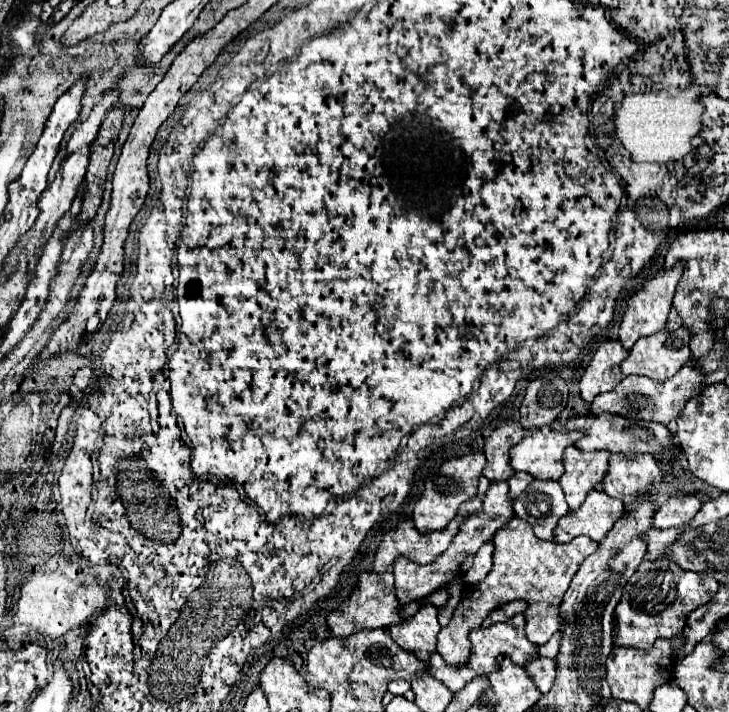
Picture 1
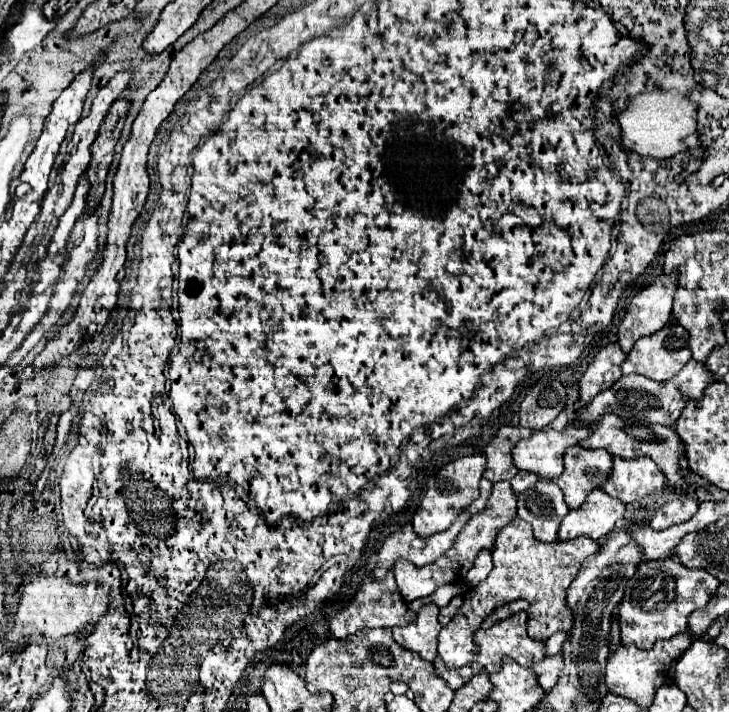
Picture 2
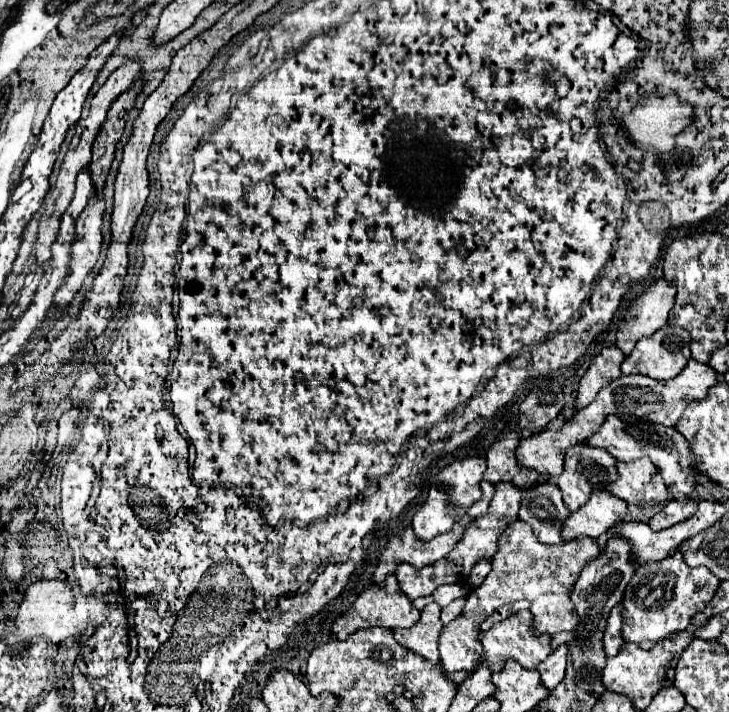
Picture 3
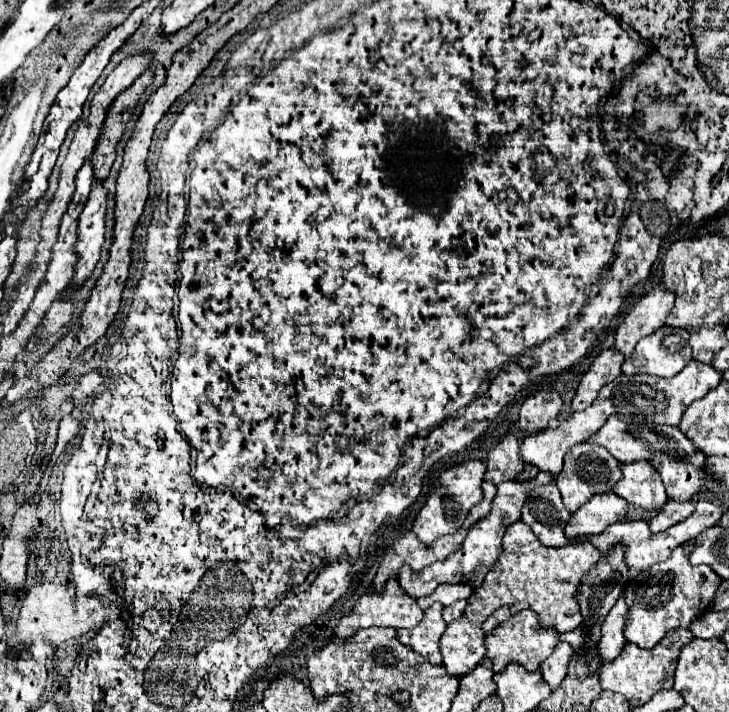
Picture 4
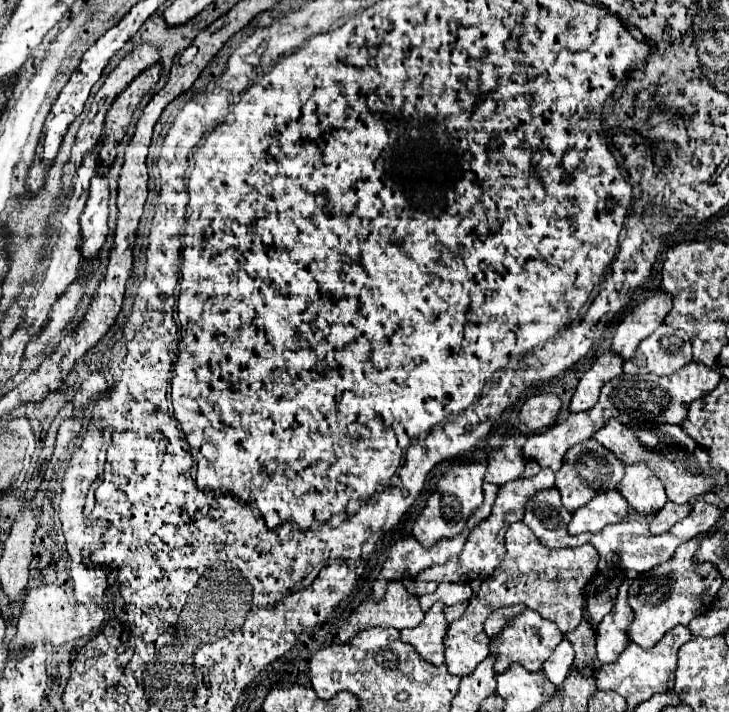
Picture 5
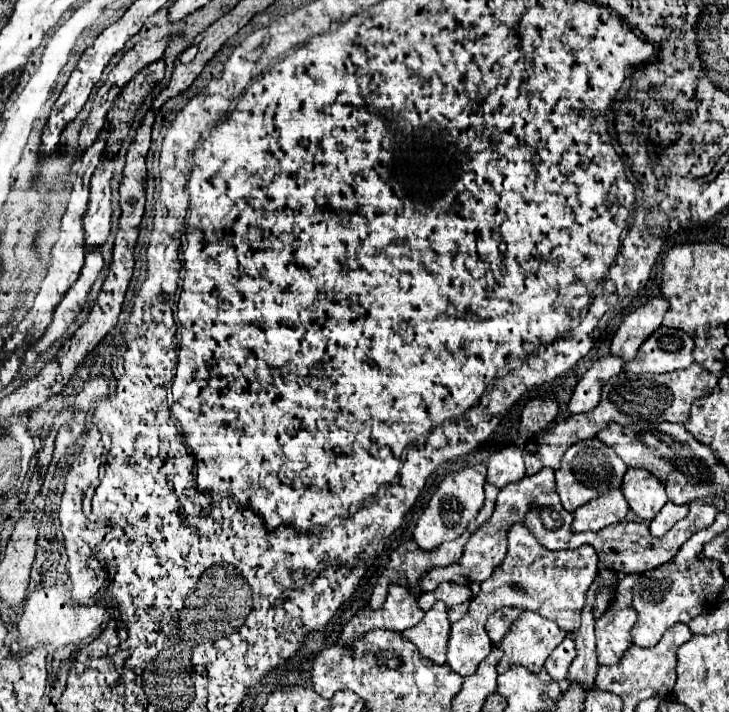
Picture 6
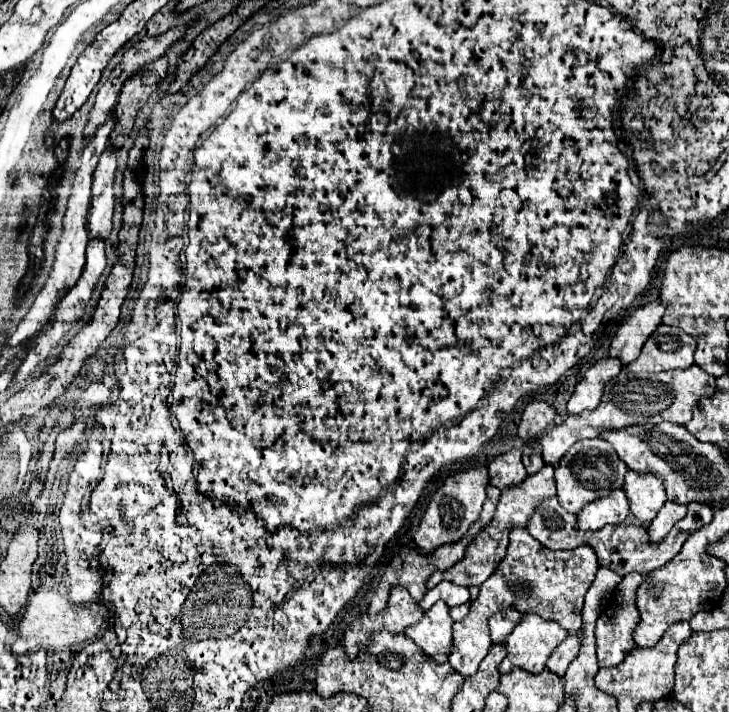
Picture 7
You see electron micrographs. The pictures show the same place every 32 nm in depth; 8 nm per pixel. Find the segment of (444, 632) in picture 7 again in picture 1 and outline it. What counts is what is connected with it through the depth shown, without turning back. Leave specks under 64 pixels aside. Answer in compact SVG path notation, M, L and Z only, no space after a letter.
M424 604L416 616L404 620L402 624L394 624L388 630L400 648L412 652L416 658L426 662L430 654L436 650L436 636L440 632L436 616L438 608L432 604Z

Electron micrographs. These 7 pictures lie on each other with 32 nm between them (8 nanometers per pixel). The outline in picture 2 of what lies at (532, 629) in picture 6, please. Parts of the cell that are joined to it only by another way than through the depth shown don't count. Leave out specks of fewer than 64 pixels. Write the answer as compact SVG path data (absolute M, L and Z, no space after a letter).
M518 612L518 614L514 614L514 616L510 616L508 620L504 620L504 622L496 622L492 628L488 628L488 630L476 630L474 632L474 642L476 642L476 646L478 646L478 654L476 654L476 658L474 658L474 662L470 664L470 666L464 666L464 668L460 668L460 670L448 670L446 666L444 666L444 662L440 660L440 656L436 656L436 660L432 662L434 664L434 668L436 668L436 676L440 676L444 682L448 682L454 690L458 690L458 688L462 688L474 674L480 674L482 670L486 670L486 672L498 672L500 670L500 666L502 666L502 658L504 656L510 656L514 662L518 662L520 666L524 666L524 668L528 668L528 666L532 666L534 662L540 662L542 658L544 658L544 642L536 642L536 640L532 640L532 638L528 638L528 634L526 634L526 626L528 626L528 616L526 616L526 612Z

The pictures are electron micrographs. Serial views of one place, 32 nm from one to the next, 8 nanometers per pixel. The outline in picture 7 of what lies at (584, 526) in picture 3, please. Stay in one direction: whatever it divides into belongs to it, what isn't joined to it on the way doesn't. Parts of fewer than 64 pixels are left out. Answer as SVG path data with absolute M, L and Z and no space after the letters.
M612 490L602 500L594 500L576 514L576 530L600 530L606 524L620 524L626 520L630 508L624 490Z

